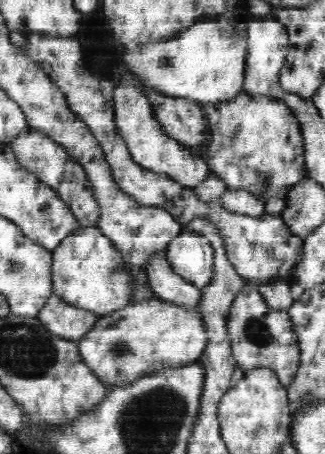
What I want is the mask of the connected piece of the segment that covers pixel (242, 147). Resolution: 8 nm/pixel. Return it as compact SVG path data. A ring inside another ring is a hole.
M243 91L229 102L221 102L217 106L201 105L200 108L211 120L211 145L204 148L205 161L210 171L220 177L228 189L243 189L265 203L271 198L284 199L293 186L299 185L307 177L300 123L285 102L251 97Z

